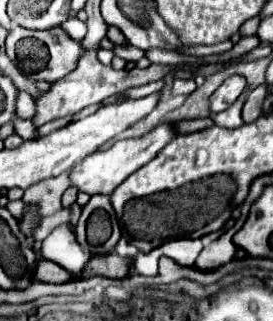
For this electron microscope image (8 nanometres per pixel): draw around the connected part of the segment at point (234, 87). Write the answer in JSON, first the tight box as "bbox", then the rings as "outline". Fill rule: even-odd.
{"bbox":[209,75,247,113],"outline":[[[233,75],[229,77],[211,97],[209,97],[209,109],[211,113],[221,113],[225,111],[229,105],[233,105],[237,101],[237,97],[243,93],[247,81],[241,75]]]}

